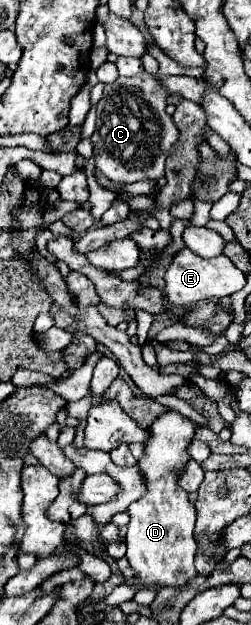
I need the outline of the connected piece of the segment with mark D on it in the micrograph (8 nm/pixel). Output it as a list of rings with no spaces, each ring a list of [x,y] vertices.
[[[164,411],[148,427],[148,441],[144,441],[144,455],[138,459],[138,467],[144,473],[146,493],[128,507],[130,525],[126,533],[126,559],[136,571],[134,581],[138,583],[158,583],[162,587],[184,587],[192,577],[196,577],[194,555],[194,505],[188,501],[188,493],[178,485],[184,465],[190,461],[188,445],[196,433],[196,423],[178,411]]]

